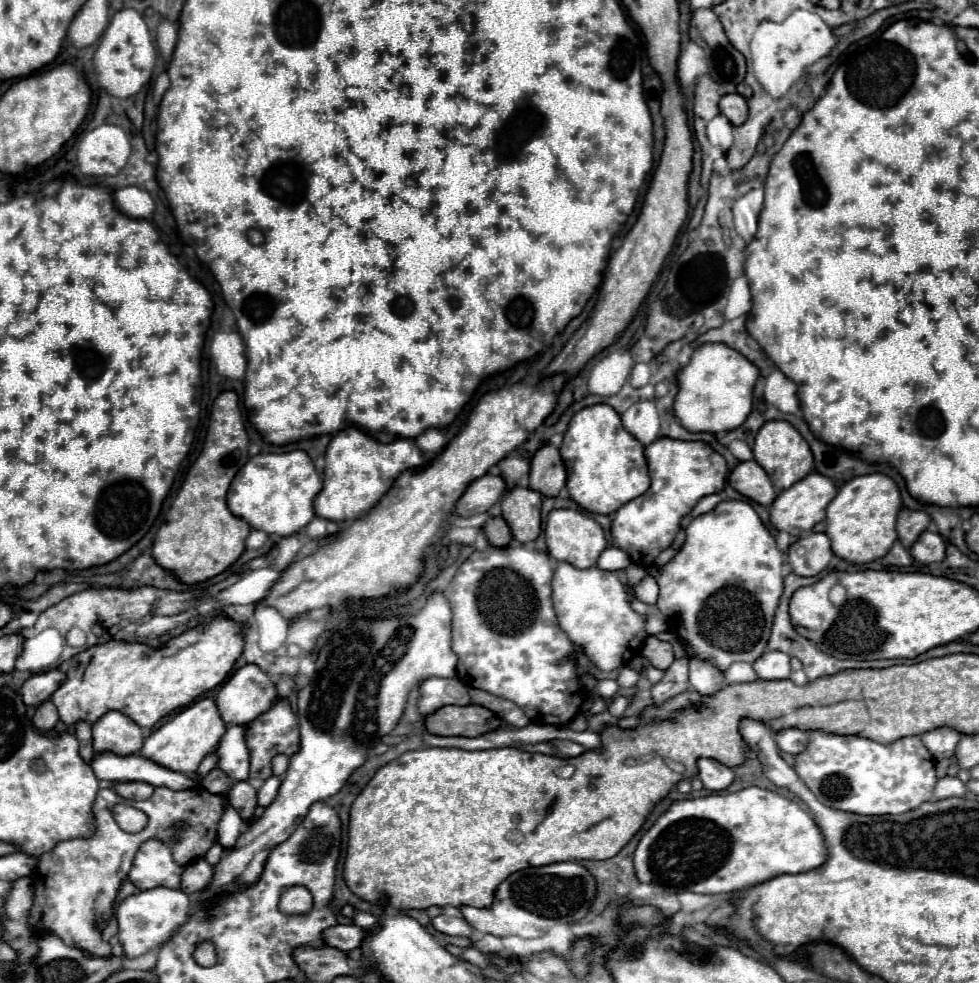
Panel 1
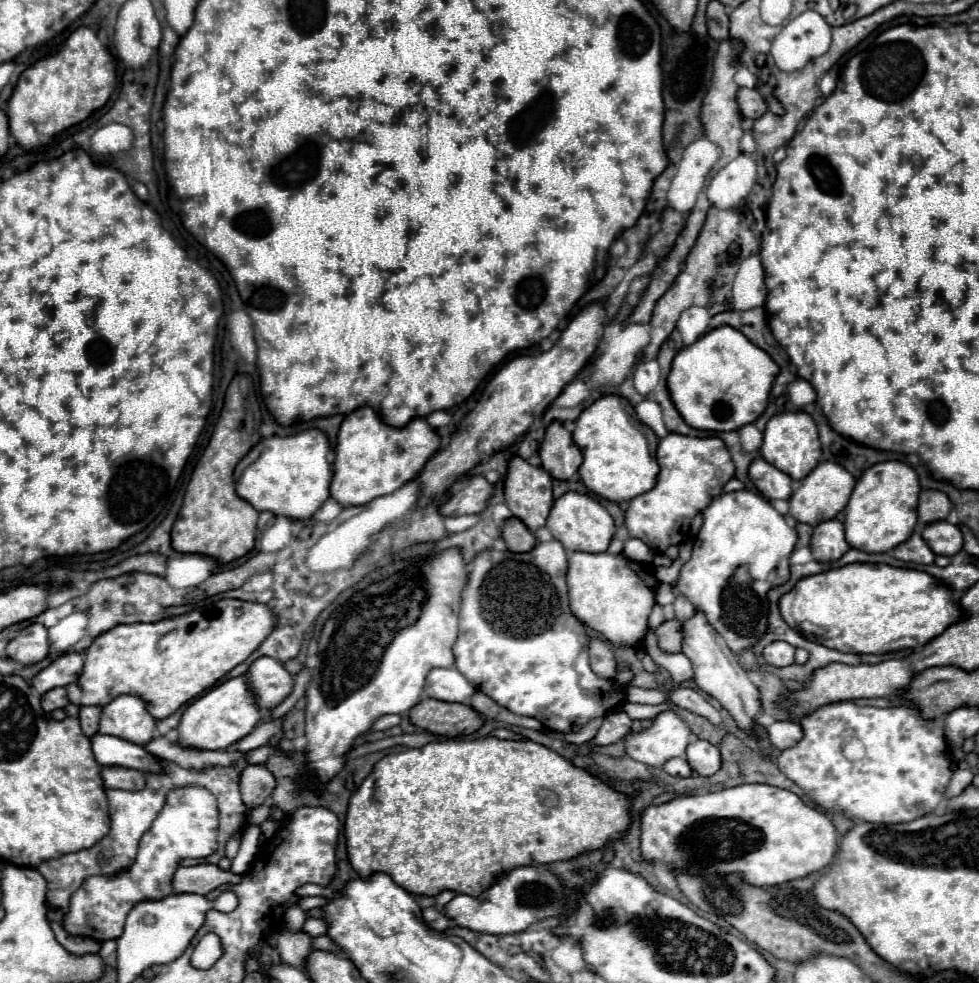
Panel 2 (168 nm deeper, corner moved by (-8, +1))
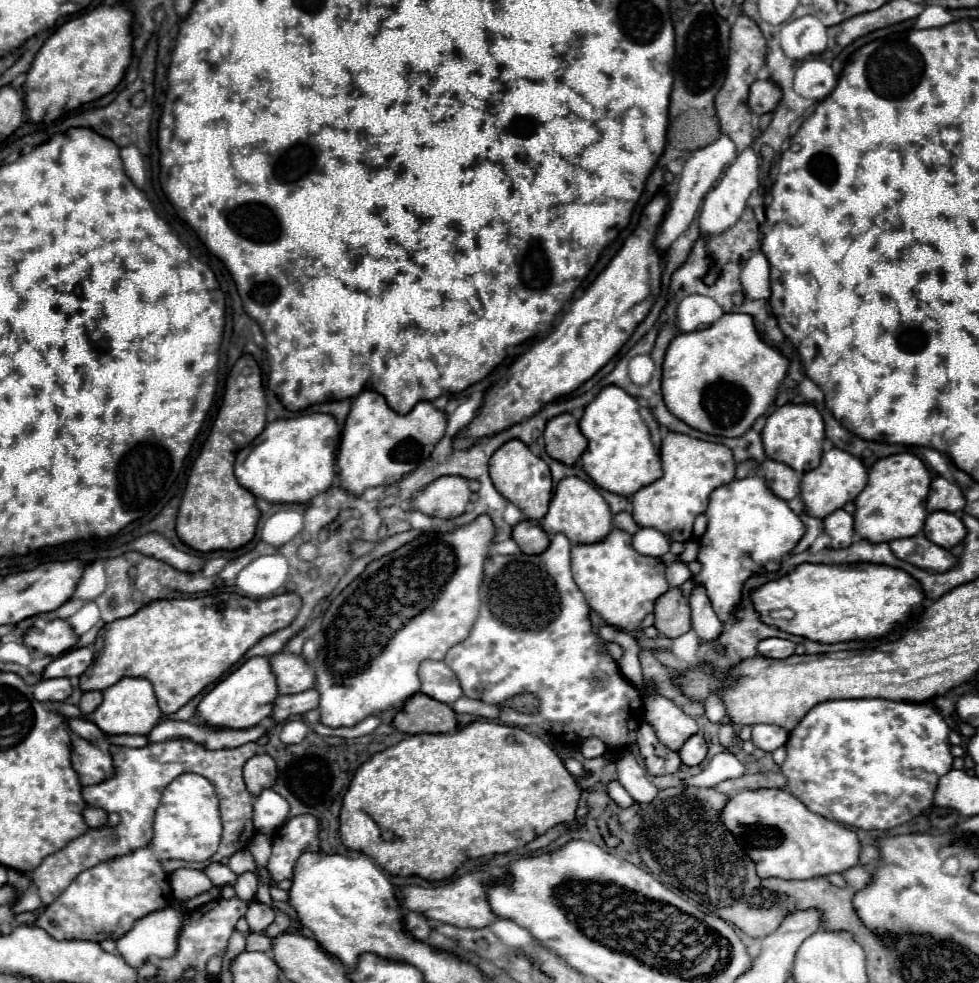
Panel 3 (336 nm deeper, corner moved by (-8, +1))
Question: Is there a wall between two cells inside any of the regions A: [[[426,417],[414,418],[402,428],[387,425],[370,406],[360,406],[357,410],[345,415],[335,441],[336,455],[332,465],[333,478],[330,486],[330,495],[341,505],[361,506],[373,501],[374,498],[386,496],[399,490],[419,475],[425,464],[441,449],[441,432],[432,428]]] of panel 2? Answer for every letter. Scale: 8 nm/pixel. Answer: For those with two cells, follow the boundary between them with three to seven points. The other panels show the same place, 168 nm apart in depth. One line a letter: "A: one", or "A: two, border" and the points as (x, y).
A: one

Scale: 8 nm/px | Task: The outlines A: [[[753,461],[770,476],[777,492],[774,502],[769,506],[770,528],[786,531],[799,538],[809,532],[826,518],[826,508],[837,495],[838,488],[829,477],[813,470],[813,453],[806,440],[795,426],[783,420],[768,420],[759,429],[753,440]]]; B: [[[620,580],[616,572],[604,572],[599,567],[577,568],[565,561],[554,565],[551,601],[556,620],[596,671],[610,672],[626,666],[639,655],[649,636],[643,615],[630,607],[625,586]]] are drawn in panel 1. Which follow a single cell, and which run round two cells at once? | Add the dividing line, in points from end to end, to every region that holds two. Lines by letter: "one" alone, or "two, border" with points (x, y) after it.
A: two, border (814, 471), (809, 472), (791, 486), (777, 492)
B: one

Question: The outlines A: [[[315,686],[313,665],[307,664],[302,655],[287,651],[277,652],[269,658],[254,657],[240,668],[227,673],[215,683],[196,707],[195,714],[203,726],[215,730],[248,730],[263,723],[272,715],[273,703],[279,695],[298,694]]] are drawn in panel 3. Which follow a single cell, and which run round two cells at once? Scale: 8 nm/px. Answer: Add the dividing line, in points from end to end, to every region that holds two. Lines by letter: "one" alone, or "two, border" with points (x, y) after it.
A: two, border (269, 658), (269, 666), (275, 678), (279, 694)

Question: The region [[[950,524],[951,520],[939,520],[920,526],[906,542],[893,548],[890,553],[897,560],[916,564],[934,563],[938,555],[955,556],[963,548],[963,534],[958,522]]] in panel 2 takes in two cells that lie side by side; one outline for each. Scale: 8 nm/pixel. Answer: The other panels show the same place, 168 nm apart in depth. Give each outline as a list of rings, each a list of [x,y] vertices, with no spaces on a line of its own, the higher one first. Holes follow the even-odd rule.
[[[950,519],[939,520],[920,526],[919,534],[934,554],[953,557],[963,548],[963,534],[958,522],[954,522],[950,524]]]
[[[915,530],[910,538],[906,539],[906,542],[896,546],[891,551],[891,556],[894,556],[897,560],[904,562],[911,562],[916,564],[928,564],[934,563],[936,554],[932,552],[930,546],[927,545],[925,540],[922,539],[922,535],[919,534],[919,530]]]

